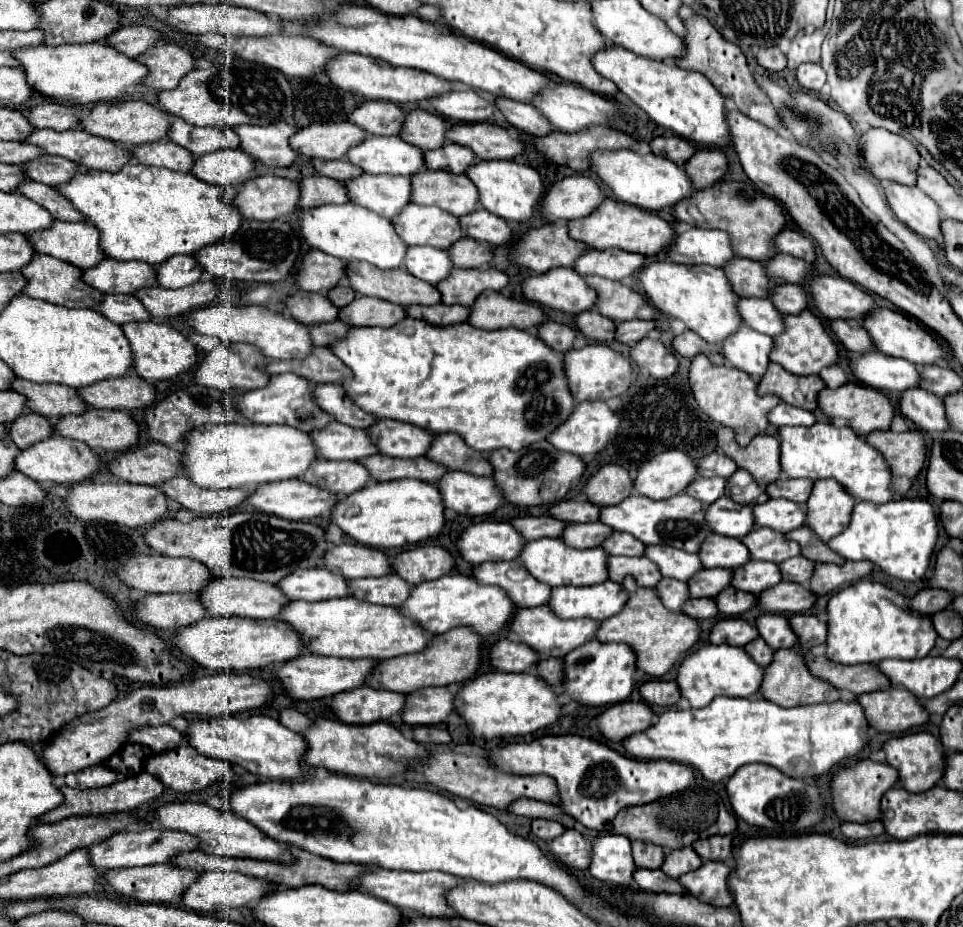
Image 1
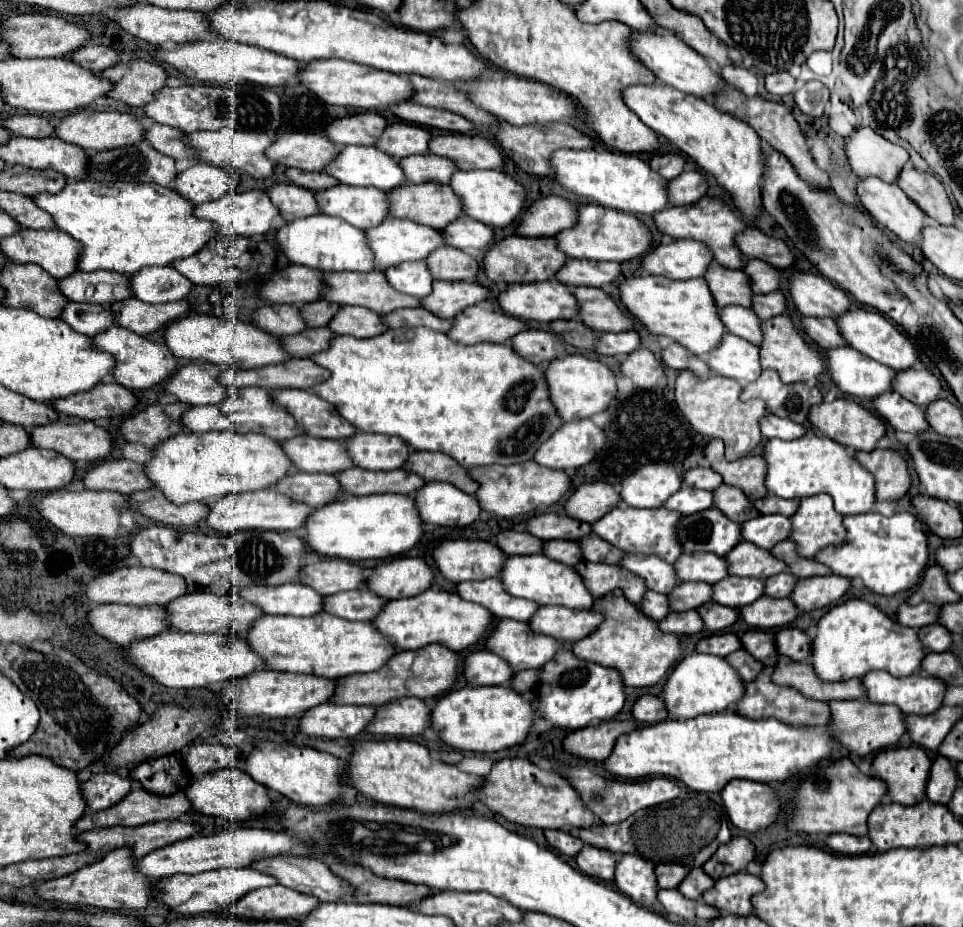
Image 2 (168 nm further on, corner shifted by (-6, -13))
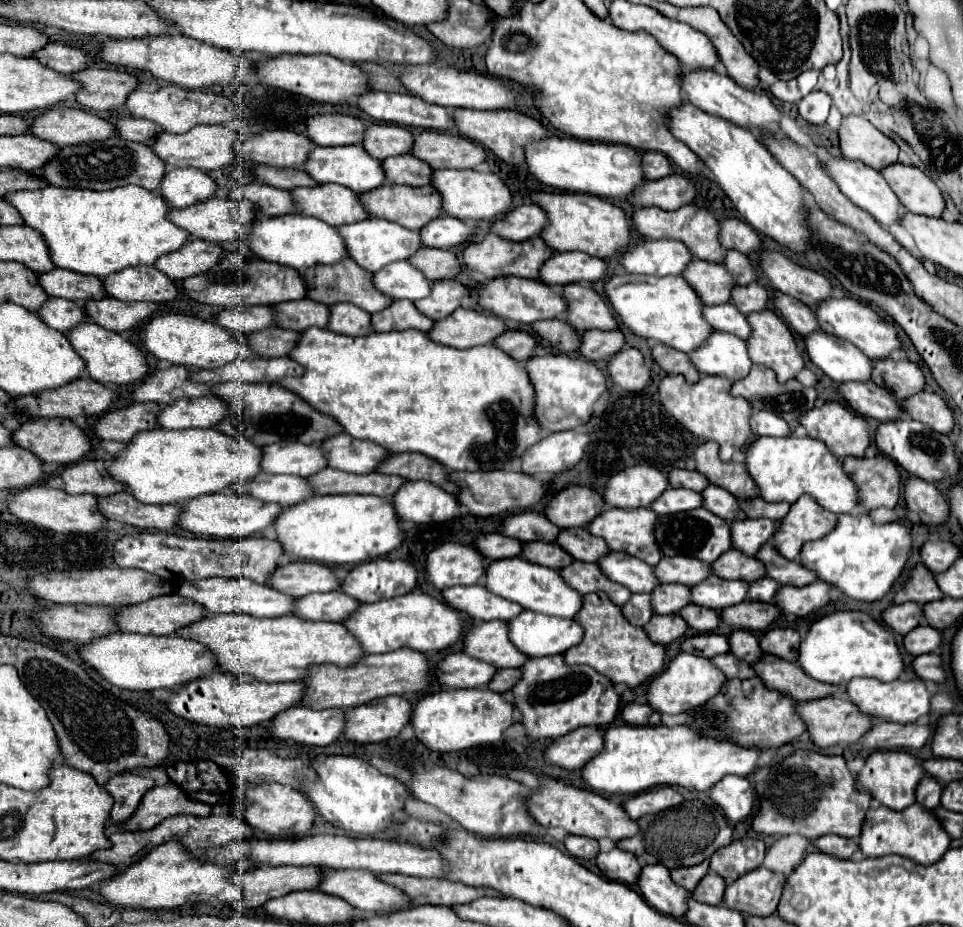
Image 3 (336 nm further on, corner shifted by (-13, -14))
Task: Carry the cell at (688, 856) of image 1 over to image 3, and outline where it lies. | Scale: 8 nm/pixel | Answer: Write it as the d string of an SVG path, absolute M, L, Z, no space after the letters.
M708 873L694 889L692 897L706 905L720 905L724 899L724 889L726 889L726 881L720 879L720 875Z

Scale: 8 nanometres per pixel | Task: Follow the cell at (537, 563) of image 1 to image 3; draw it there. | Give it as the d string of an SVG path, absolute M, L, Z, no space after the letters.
M520 557L490 561L486 567L484 585L490 593L494 593L502 599L514 601L522 609L544 613L544 615L558 615L564 619L572 619L582 607L582 595L578 591L574 591L570 585L566 585L564 579L558 575L558 571L540 567L540 565L520 559Z

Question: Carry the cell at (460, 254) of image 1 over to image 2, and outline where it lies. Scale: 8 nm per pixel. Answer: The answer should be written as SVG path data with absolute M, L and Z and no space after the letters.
M443 246L427 258L429 270L435 280L477 280L479 262L463 250Z

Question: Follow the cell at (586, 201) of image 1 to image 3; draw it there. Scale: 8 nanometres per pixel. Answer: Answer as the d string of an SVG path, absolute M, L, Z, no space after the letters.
M520 205L512 211L508 211L508 215L504 215L504 219L494 219L490 225L490 231L500 235L502 239L508 241L526 241L528 237L534 237L542 231L542 227L546 225L546 215L538 205Z

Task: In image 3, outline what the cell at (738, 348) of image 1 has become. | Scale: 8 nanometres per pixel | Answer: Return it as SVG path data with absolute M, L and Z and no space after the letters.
M712 331L696 351L688 353L688 357L700 373L720 375L732 381L744 379L752 367L744 339L736 339L736 335L720 331Z

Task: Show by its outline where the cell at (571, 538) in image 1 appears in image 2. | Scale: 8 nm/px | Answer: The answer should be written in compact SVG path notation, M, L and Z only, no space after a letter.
M549 540L549 542L545 542L543 552L545 552L545 556L549 556L549 558L553 558L557 562L565 562L567 566L575 566L579 560L583 560L579 542Z

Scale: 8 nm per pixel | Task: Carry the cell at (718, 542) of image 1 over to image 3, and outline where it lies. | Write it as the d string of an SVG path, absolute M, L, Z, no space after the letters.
M662 557L658 565L654 565L654 575L660 583L680 583L680 585L686 585L686 587L692 587L700 581L704 581L708 575L710 575L710 565L702 563L700 559L694 559L694 557Z

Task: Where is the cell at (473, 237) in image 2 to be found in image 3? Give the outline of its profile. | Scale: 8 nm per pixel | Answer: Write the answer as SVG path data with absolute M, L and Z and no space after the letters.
M440 215L420 229L420 239L424 239L424 247L450 249L454 245L468 243L472 233L474 229L468 223L450 215Z

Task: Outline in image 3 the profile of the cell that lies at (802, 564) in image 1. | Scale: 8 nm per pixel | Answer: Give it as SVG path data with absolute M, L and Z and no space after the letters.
M768 577L758 579L756 583L750 583L750 587L748 587L748 599L768 603L768 601L774 599L778 587L780 587L780 585L778 585L774 579L768 579Z

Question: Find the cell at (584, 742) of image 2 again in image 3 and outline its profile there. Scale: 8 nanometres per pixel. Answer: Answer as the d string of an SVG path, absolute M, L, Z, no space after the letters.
M578 727L560 739L554 739L544 751L544 761L562 769L582 769L588 759L602 751L602 729Z

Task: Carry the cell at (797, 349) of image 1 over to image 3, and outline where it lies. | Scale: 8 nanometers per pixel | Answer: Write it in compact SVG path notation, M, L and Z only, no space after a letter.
M764 309L764 311L754 311L752 315L746 315L750 327L752 327L752 335L746 339L748 343L748 355L752 359L752 363L756 365L764 365L764 367L770 367L774 369L776 377L778 377L778 383L786 383L788 379L796 377L796 373L804 367L804 361L802 361L802 351L798 349L790 329L786 327L786 323L770 309Z

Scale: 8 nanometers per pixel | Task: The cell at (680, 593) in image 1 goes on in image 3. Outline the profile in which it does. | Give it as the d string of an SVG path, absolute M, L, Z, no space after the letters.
M642 593L642 595L632 595L632 599L628 599L628 603L622 605L622 615L632 623L632 625L646 625L650 621L650 617L654 615L650 609L650 595Z

